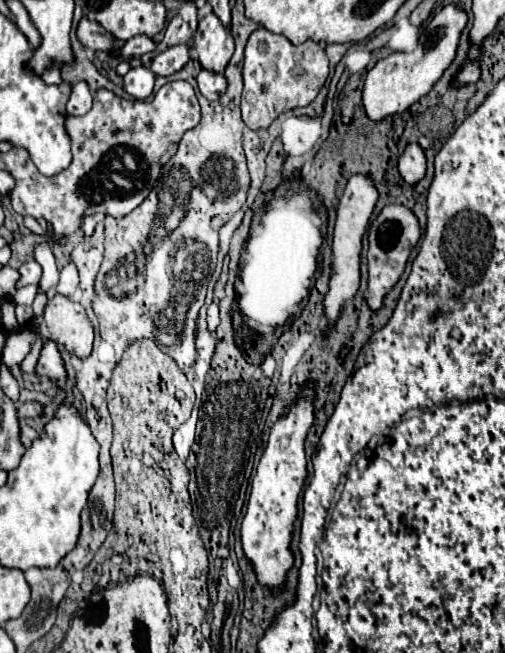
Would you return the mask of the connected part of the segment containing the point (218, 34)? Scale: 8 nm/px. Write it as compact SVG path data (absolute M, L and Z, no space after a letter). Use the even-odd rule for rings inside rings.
M207 14L203 20L199 20L193 46L199 54L201 66L217 74L225 72L235 50L233 36L223 28L215 14Z

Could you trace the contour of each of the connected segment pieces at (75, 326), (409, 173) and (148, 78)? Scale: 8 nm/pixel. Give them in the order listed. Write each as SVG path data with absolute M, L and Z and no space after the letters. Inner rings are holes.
M53 296L47 302L43 320L39 322L43 338L57 340L69 354L87 358L93 346L93 326L85 314L85 308L67 296Z
M409 144L405 154L399 158L399 174L409 184L415 186L425 176L425 154L417 144Z
M139 66L139 68L131 68L127 74L125 74L125 92L129 92L133 98L137 100L145 100L151 96L153 92L153 84L155 84L155 74L145 68L145 66Z

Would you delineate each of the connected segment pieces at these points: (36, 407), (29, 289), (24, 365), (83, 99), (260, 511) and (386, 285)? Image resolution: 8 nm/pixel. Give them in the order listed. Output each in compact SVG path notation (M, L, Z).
M25 402L25 404L21 404L17 408L19 420L23 420L23 418L35 418L39 414L41 414L41 404L37 404L37 402Z
M28 285L17 290L13 298L16 304L31 306L38 294L38 285Z
M38 338L33 344L30 353L20 364L22 373L29 373L35 370L41 348L43 346L43 338Z
M79 82L73 86L71 98L67 102L67 114L69 116L81 116L91 110L91 90L85 82Z
M307 386L305 392L301 392L301 398L295 402L293 410L285 416L279 418L277 424L271 430L267 448L261 456L261 462L257 466L257 474L253 478L253 486L251 486L251 498L249 498L249 506L247 506L247 514L243 518L241 524L241 542L243 542L243 552L247 556L247 560L251 562L257 582L271 590L271 592L283 592L287 590L287 572L293 566L293 552L291 552L291 542L293 542L293 524L297 520L297 500L299 500L299 492L303 488L305 476L307 476L307 458L305 458L305 436L309 432L313 424L313 390L311 386Z
M389 204L381 210L381 214L373 220L369 228L369 250L367 250L367 264L369 264L369 288L367 288L367 304L373 312L383 306L385 296L393 290L397 280L405 270L405 262L411 254L411 246L419 242L421 230L415 214L399 204Z

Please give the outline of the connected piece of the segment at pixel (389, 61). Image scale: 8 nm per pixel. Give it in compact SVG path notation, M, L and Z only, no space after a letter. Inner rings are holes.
M449 4L427 24L423 34L419 36L419 46L413 52L393 52L391 56L379 60L365 78L363 106L367 116L371 120L383 120L385 116L393 116L395 112L405 112L421 96L425 96L439 80L439 72L443 72L453 62L465 24L467 14Z

